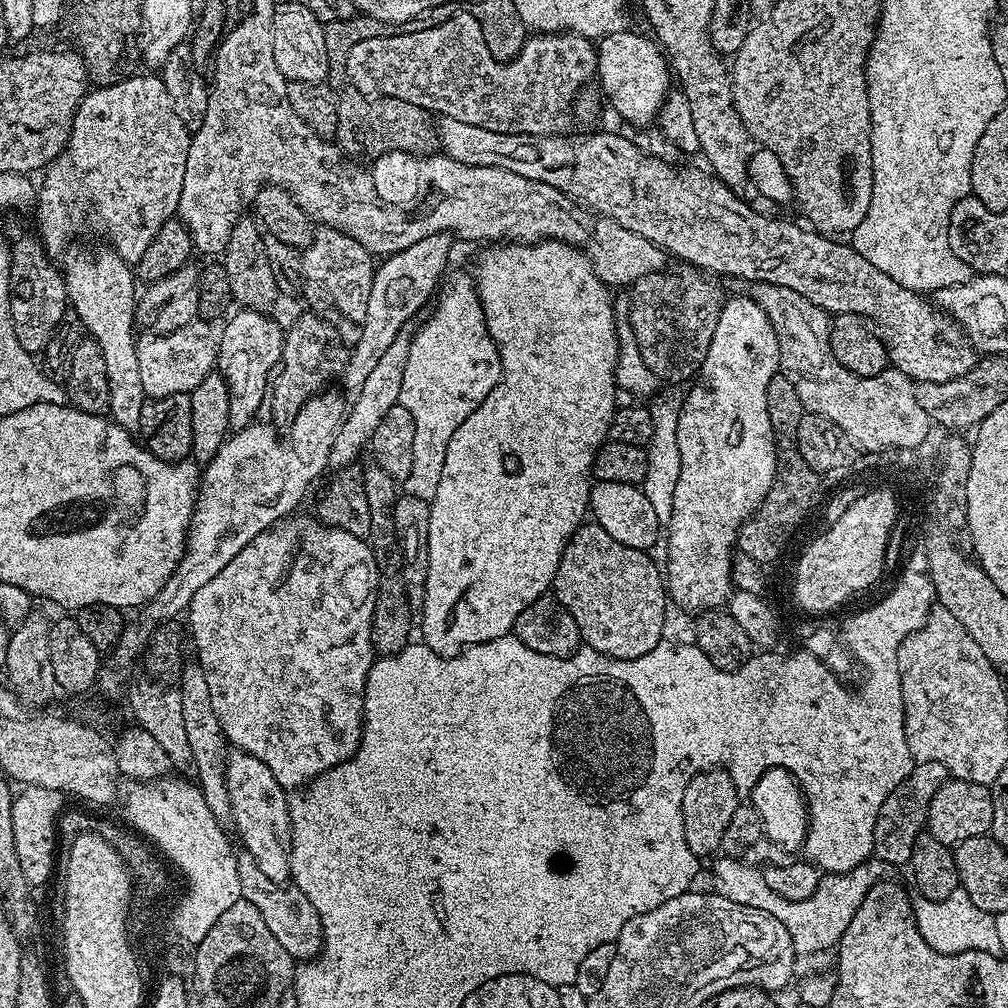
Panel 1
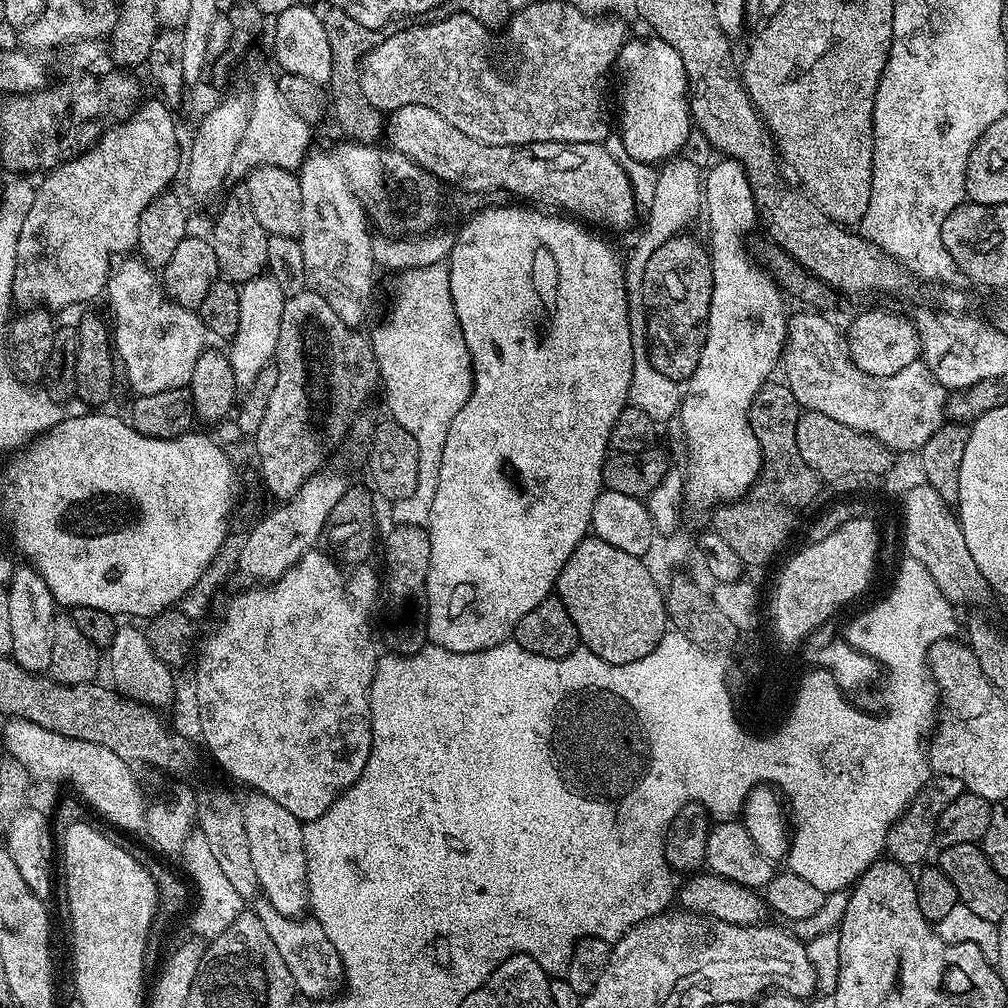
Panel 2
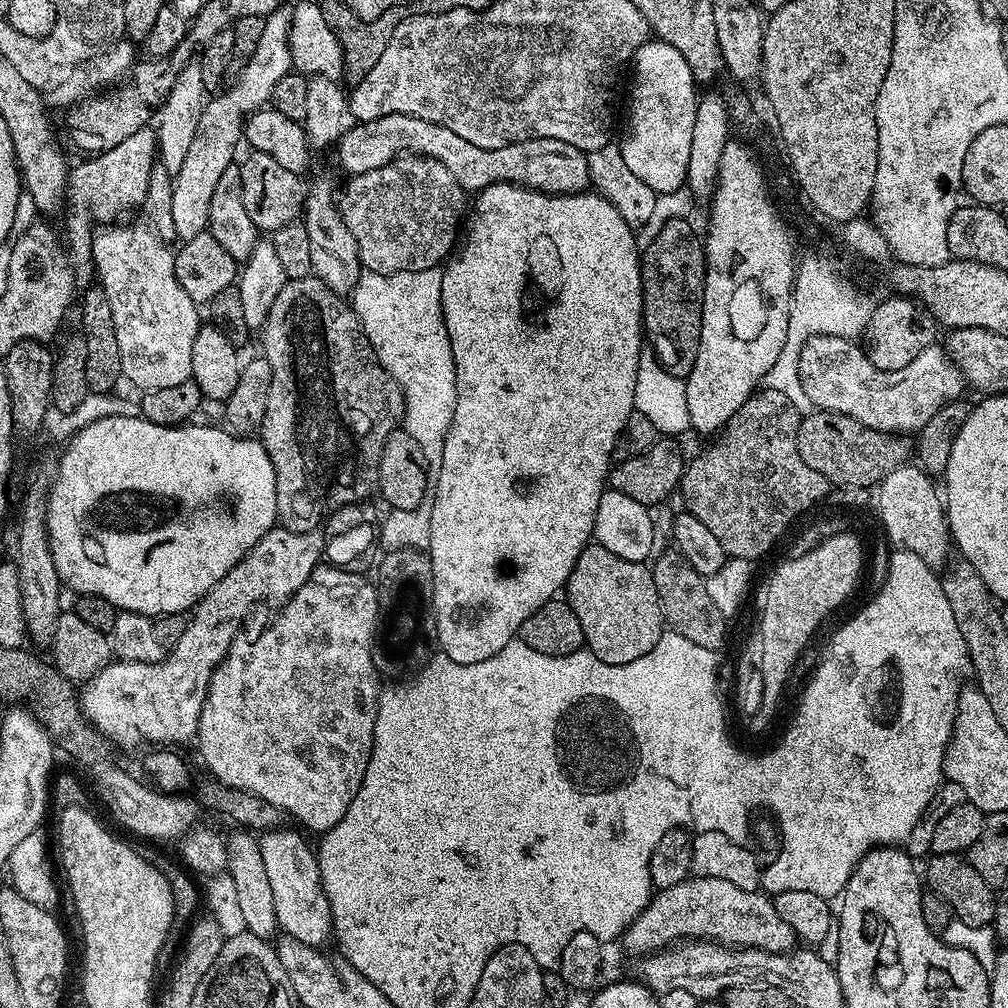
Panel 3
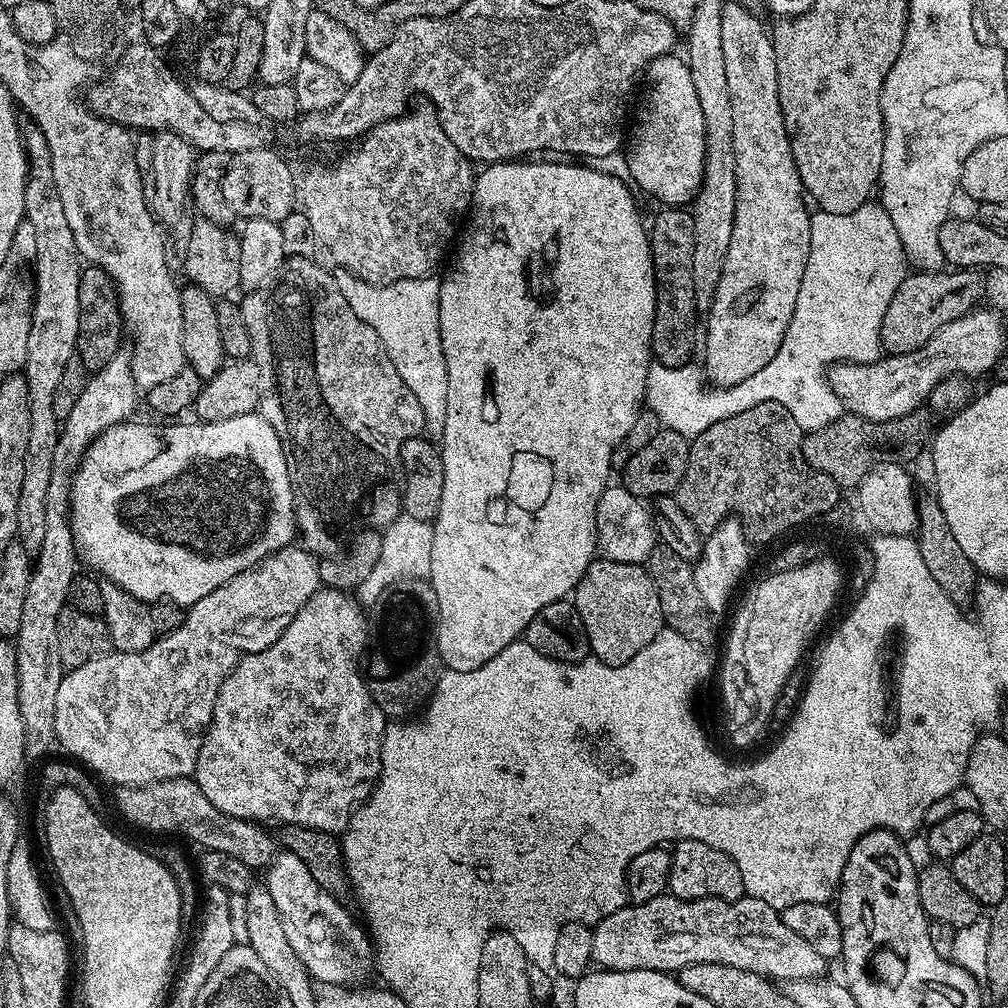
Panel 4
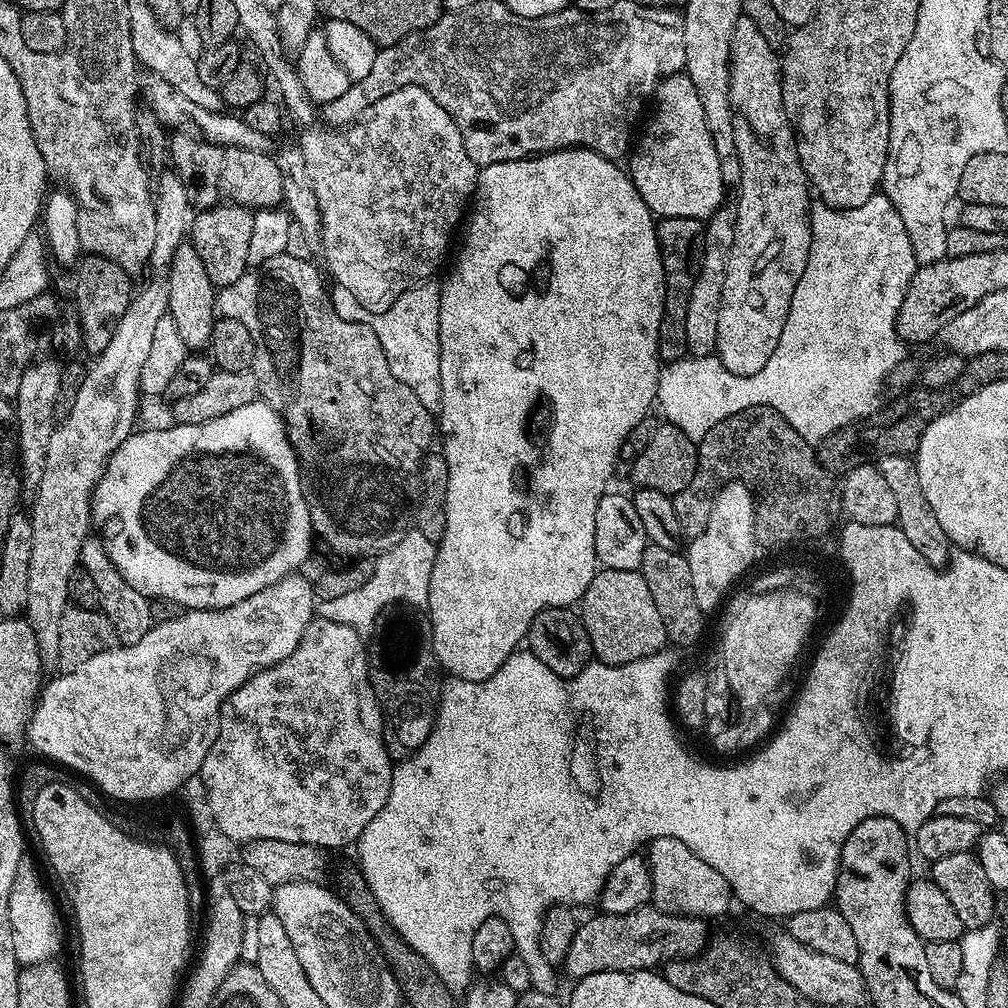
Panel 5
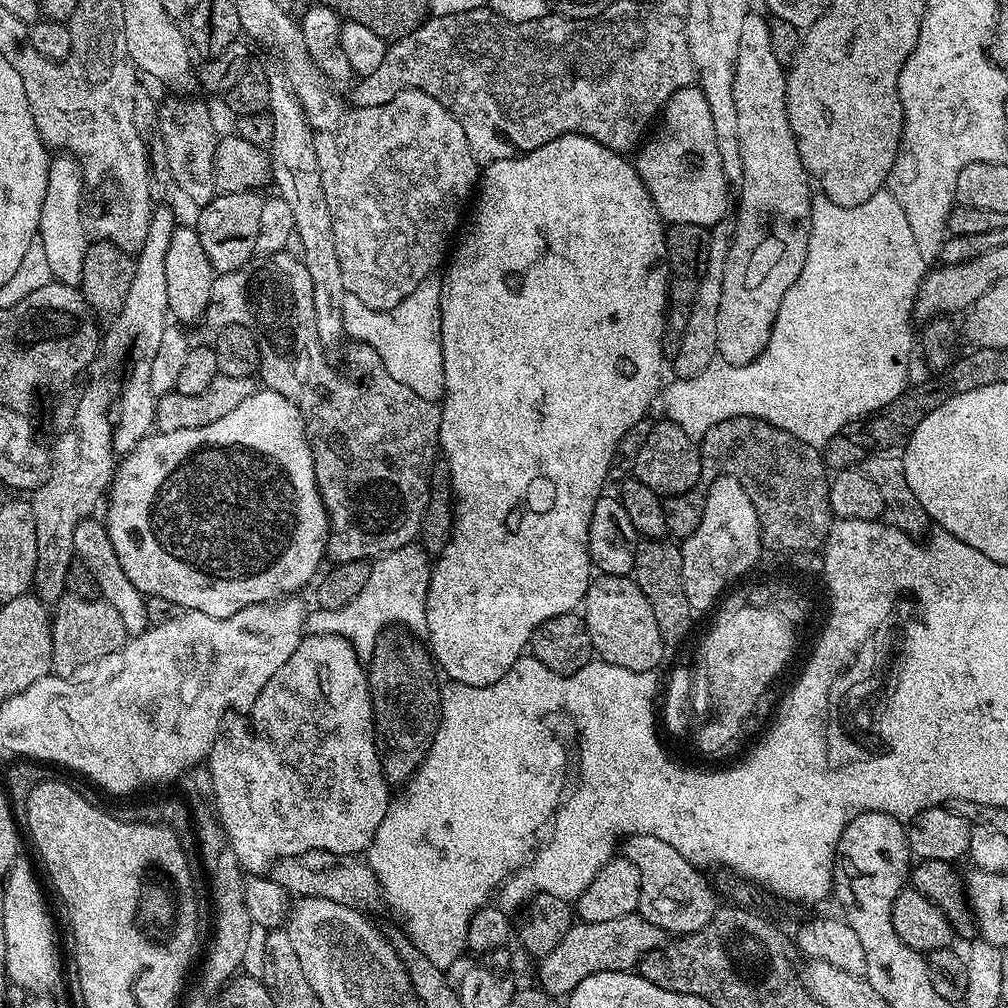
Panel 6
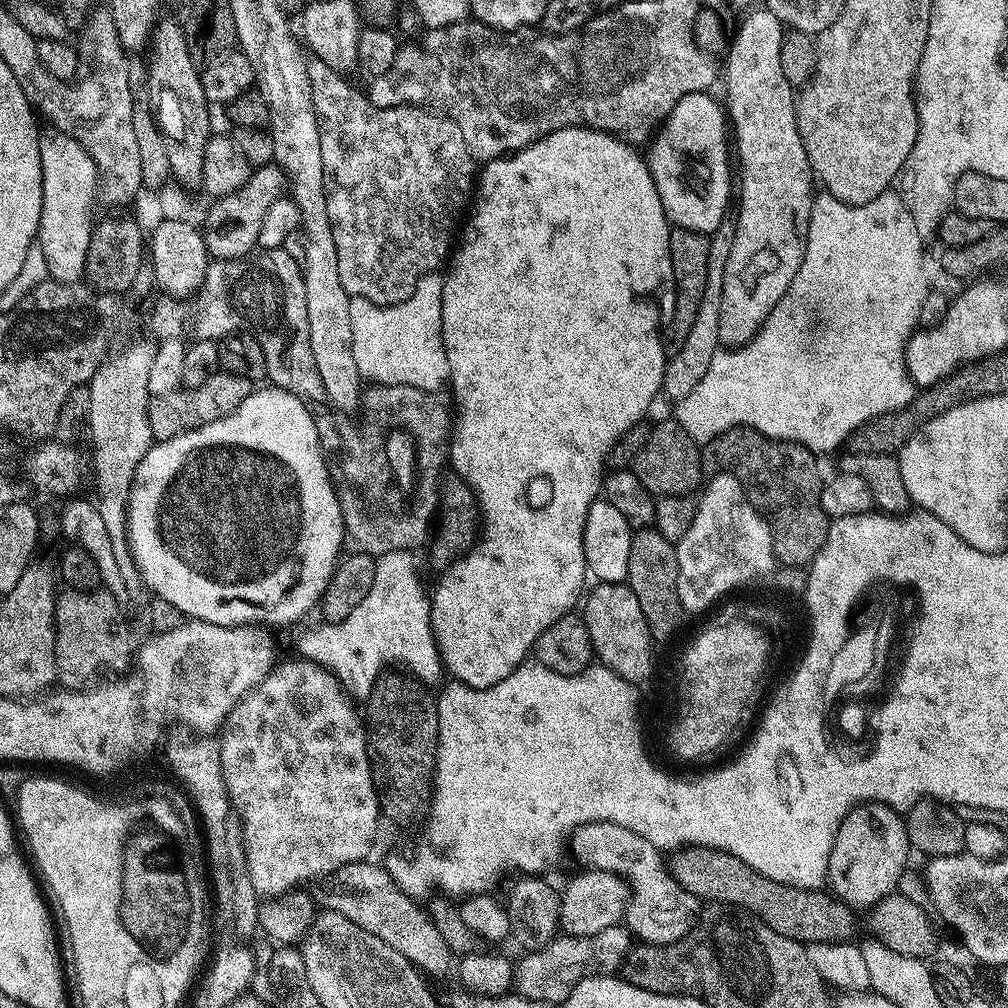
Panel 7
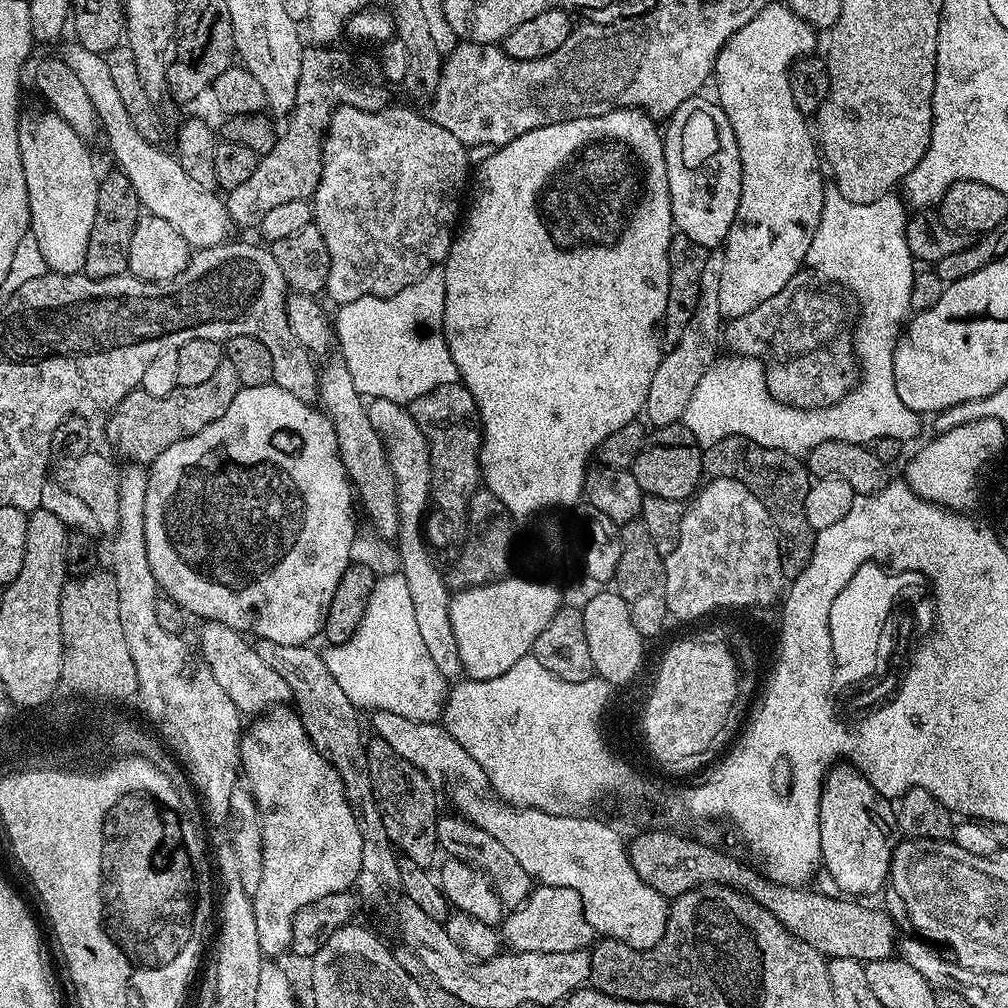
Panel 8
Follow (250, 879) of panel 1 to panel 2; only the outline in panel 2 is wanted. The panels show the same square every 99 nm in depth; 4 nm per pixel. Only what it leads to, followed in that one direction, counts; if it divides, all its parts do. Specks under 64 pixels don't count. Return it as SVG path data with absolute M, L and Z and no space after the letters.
M263 898L255 901L254 911L262 926L266 926L266 934L270 934L278 954L282 954L282 962L286 962L286 970L290 970L290 978L294 978L301 997L309 996L309 1001L315 1002L327 1000L341 991L344 967L338 958L338 950L334 950L334 942L326 938L326 930L322 930L317 920L280 914Z

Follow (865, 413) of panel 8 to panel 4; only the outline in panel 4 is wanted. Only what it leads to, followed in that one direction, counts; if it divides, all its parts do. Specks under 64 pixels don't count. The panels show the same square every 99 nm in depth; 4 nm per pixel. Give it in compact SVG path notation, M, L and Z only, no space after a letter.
M879 202L858 206L858 210L850 210L850 214L816 210L811 217L810 254L806 258L802 286L798 286L798 302L794 302L794 314L790 318L790 326L786 326L778 354L774 354L772 361L762 366L762 370L750 374L742 382L708 388L704 388L706 373L699 363L662 366L654 362L646 378L644 399L647 411L654 413L664 428L691 438L702 434L702 430L710 430L710 426L714 426L714 422L722 422L722 418L734 418L734 414L742 414L742 410L750 410L750 406L758 406L758 402L771 400L786 406L794 422L798 422L800 431L805 434L845 415L844 404L833 394L826 373L833 364L872 365L875 360L881 359L882 318L886 314L886 306L890 306L890 298L894 298L898 286L902 286L904 277L909 275L910 265L902 250L902 238L898 238L898 230L894 230L890 214L886 214Z

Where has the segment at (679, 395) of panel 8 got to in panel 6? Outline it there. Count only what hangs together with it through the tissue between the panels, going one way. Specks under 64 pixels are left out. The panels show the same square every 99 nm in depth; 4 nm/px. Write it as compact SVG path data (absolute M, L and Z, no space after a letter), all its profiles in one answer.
M725 218L712 225L708 241L708 261L702 282L698 286L698 294L694 294L694 302L690 306L690 314L686 322L686 330L682 334L682 342L678 346L678 354L671 357L670 368L681 380L694 378L706 370L718 356L718 306L722 302L722 278L728 251L732 245L732 236L736 232L735 219Z

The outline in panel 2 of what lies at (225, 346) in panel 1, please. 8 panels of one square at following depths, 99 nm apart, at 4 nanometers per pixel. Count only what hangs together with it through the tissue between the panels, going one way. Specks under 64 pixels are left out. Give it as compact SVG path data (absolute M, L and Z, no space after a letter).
M270 275L256 276L239 285L240 301L238 302L238 330L230 338L232 349L226 355L234 370L236 387L247 390L254 386L258 374L273 363L278 346L278 326L282 322L285 295L282 286Z

